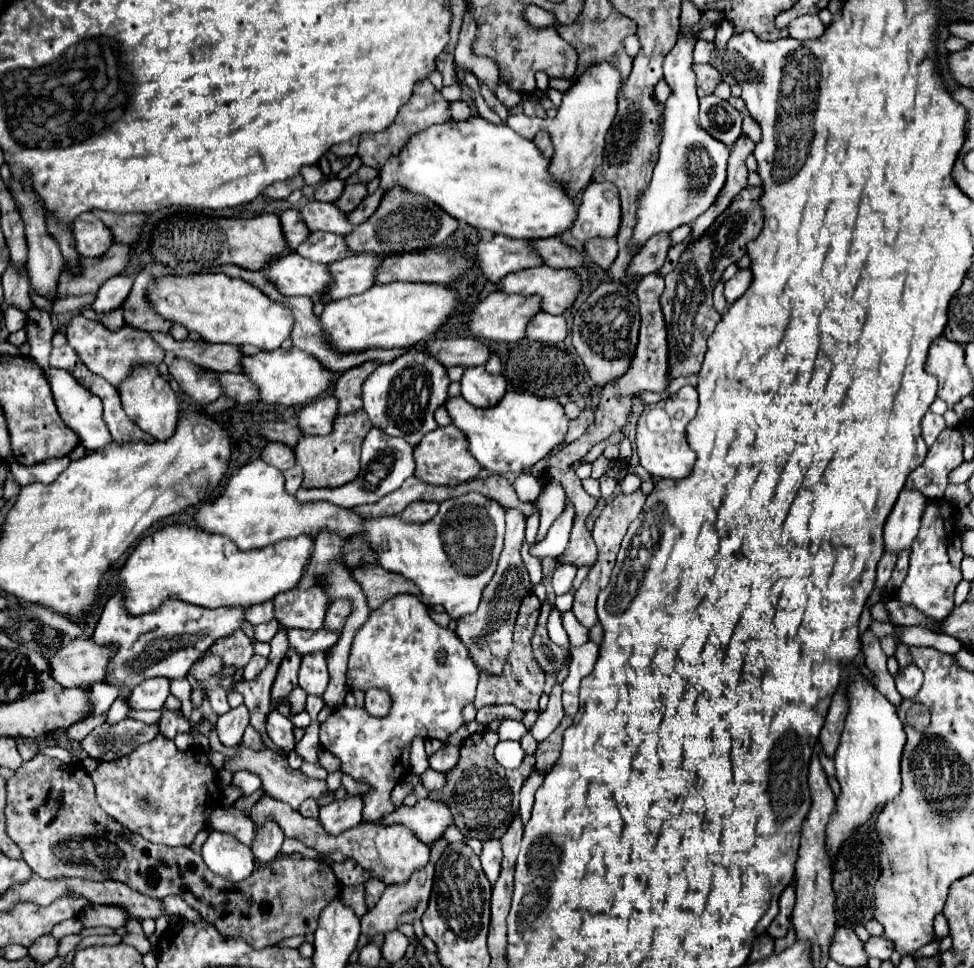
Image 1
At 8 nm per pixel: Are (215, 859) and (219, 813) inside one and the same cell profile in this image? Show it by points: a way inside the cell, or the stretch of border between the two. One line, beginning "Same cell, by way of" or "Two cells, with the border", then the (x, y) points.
Two cells, with the border (210, 830), (217, 830), (220, 832), (235, 835), (235, 837), (238, 840), (240, 840), (240, 842), (250, 845)

